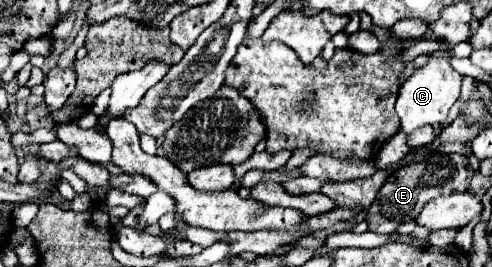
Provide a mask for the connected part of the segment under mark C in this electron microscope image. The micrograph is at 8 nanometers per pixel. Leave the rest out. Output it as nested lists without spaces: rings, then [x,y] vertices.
[[[430,57],[424,69],[416,69],[414,75],[402,85],[396,99],[396,113],[404,133],[412,133],[422,125],[442,123],[442,113],[448,113],[448,99],[456,97],[456,85],[462,81],[462,75],[454,71],[446,57]]]

